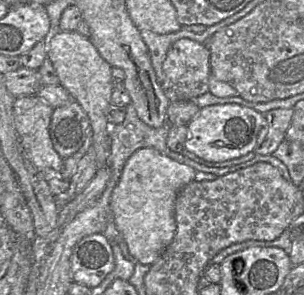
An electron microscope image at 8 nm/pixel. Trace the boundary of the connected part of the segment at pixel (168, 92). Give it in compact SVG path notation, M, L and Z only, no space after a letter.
M188 38L177 40L169 48L162 68L164 80L161 89L170 102L191 100L209 91L209 50L203 43Z

